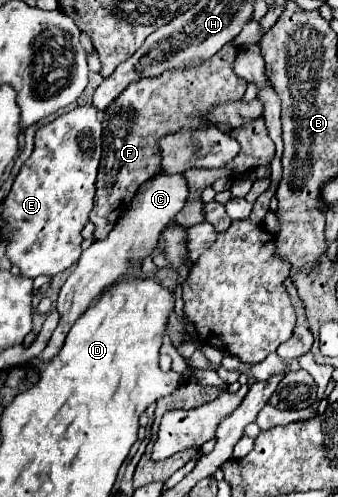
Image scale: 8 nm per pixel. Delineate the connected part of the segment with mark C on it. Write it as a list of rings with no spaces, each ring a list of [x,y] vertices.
[[[181,173],[179,175],[157,175],[157,177],[149,179],[147,183],[143,183],[143,187],[139,187],[129,211],[115,223],[115,227],[111,229],[111,233],[103,241],[95,241],[87,251],[81,253],[73,273],[69,275],[69,279],[61,287],[59,297],[57,297],[57,311],[59,311],[61,319],[59,319],[59,325],[53,331],[47,347],[39,355],[41,359],[47,361],[59,351],[69,329],[77,321],[77,317],[85,309],[89,309],[89,305],[101,295],[101,291],[107,285],[129,275],[129,271],[131,271],[129,265],[139,263],[143,257],[147,257],[151,253],[151,249],[159,241],[161,231],[185,207],[187,199],[189,199],[189,183],[187,183],[185,175],[181,175]]]

